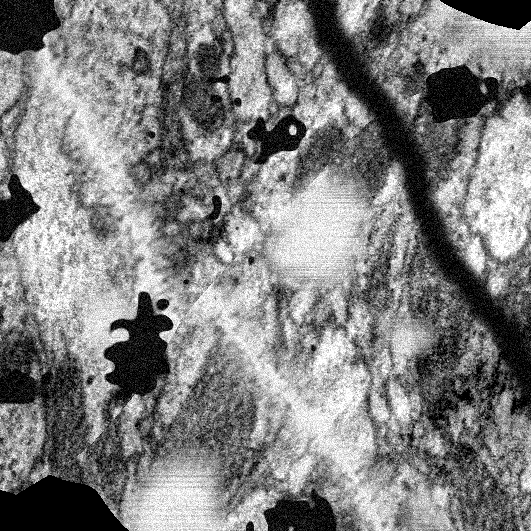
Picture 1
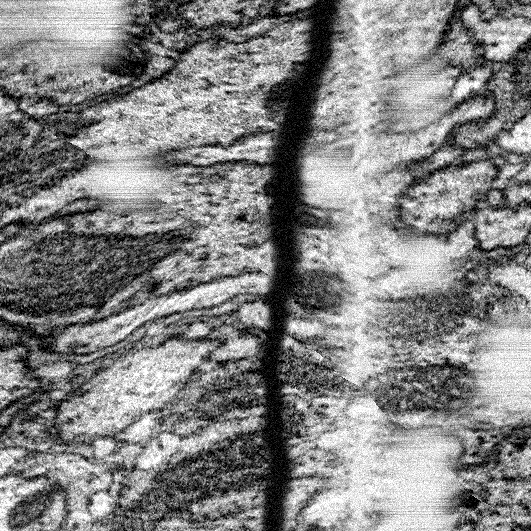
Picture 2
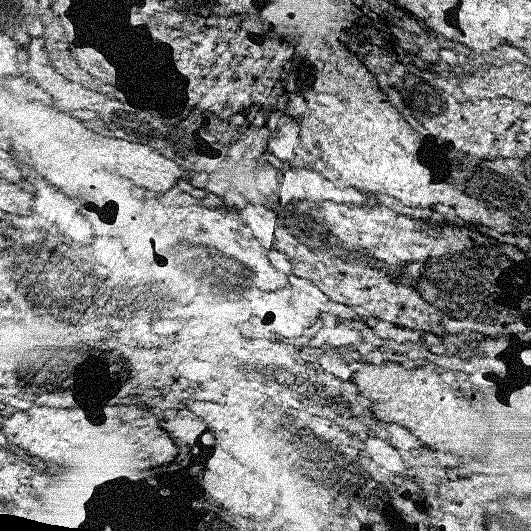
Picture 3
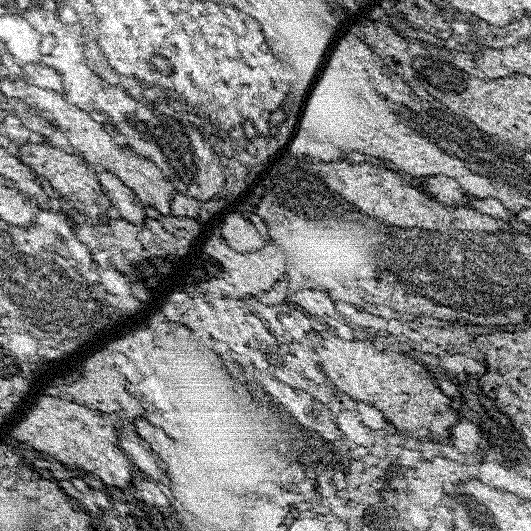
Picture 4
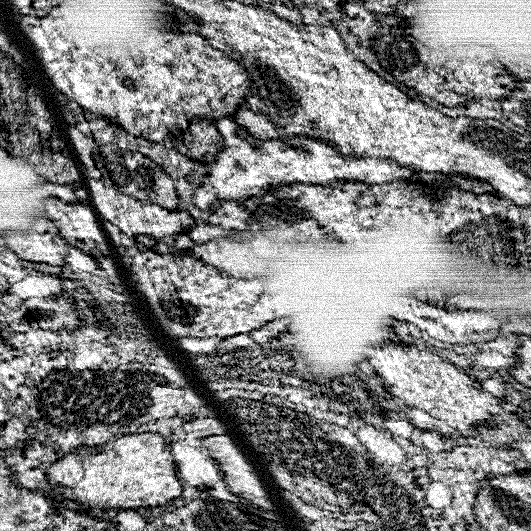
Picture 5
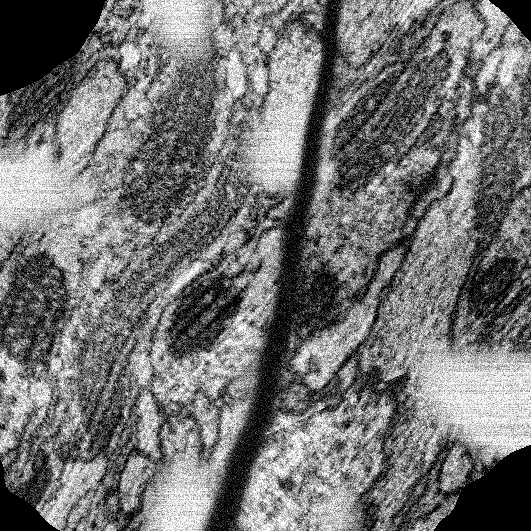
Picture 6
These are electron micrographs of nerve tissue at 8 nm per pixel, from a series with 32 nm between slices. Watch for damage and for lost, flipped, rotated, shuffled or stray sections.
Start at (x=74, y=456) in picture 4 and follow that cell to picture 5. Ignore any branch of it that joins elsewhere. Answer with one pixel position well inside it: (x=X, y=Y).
(x=137, y=471)

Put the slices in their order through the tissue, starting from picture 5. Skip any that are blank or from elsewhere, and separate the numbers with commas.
5, 2, 6, 3, 1, 4

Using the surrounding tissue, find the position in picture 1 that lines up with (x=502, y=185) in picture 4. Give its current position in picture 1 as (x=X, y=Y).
(x=121, y=425)

